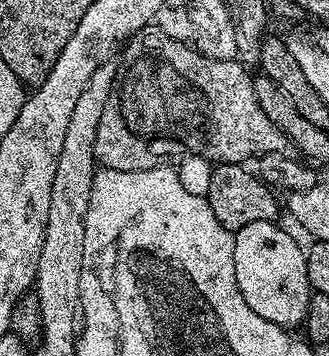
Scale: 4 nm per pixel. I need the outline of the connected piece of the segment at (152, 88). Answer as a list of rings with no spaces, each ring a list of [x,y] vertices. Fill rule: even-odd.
[[[156,25],[138,31],[124,44],[123,52],[119,70],[124,75],[129,69],[135,69],[135,53],[139,69],[151,69],[151,63],[145,65],[143,61],[151,61],[153,57],[153,75],[149,75],[151,81],[143,79],[143,85],[137,85],[137,89],[133,89],[135,85],[127,85],[131,89],[125,89],[125,93],[131,93],[131,97],[109,98],[111,113],[103,115],[95,137],[95,153],[102,168],[146,171],[162,161],[176,160],[182,154],[181,147],[186,147],[188,154],[208,159],[214,165],[244,164],[249,161],[245,159],[286,150],[287,140],[264,115],[253,88],[254,76],[249,75],[244,62],[202,55],[197,48],[175,41],[175,37],[163,33]],[[117,101],[123,101],[123,107],[137,107],[137,125],[125,123],[119,117]]]

